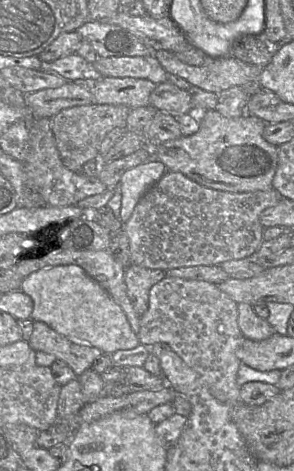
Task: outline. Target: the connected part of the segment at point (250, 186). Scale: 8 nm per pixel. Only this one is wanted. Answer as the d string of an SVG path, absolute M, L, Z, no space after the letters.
M215 110L197 115L199 129L196 133L152 147L153 157L162 162L167 171L180 172L207 188L232 193L273 189L278 147L264 139L267 124L263 120L247 113L239 118L227 118Z

